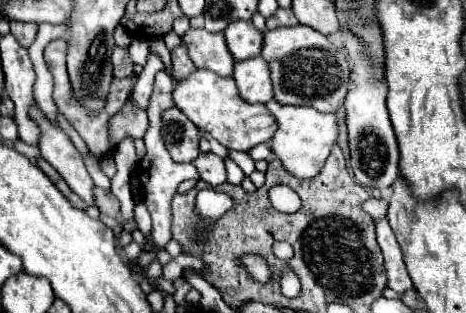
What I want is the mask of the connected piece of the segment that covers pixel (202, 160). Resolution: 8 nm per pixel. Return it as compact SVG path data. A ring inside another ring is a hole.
M200 154L194 160L194 166L200 172L200 178L204 182L208 182L210 186L220 186L226 182L226 168L224 168L224 160L216 158L216 154Z

